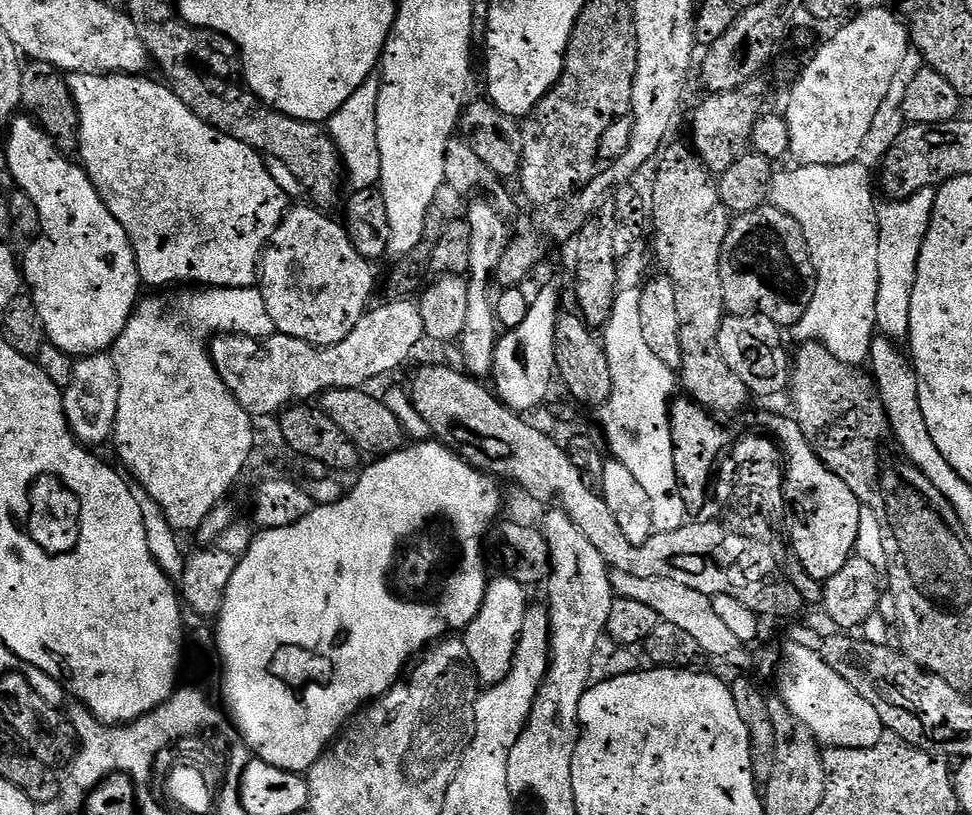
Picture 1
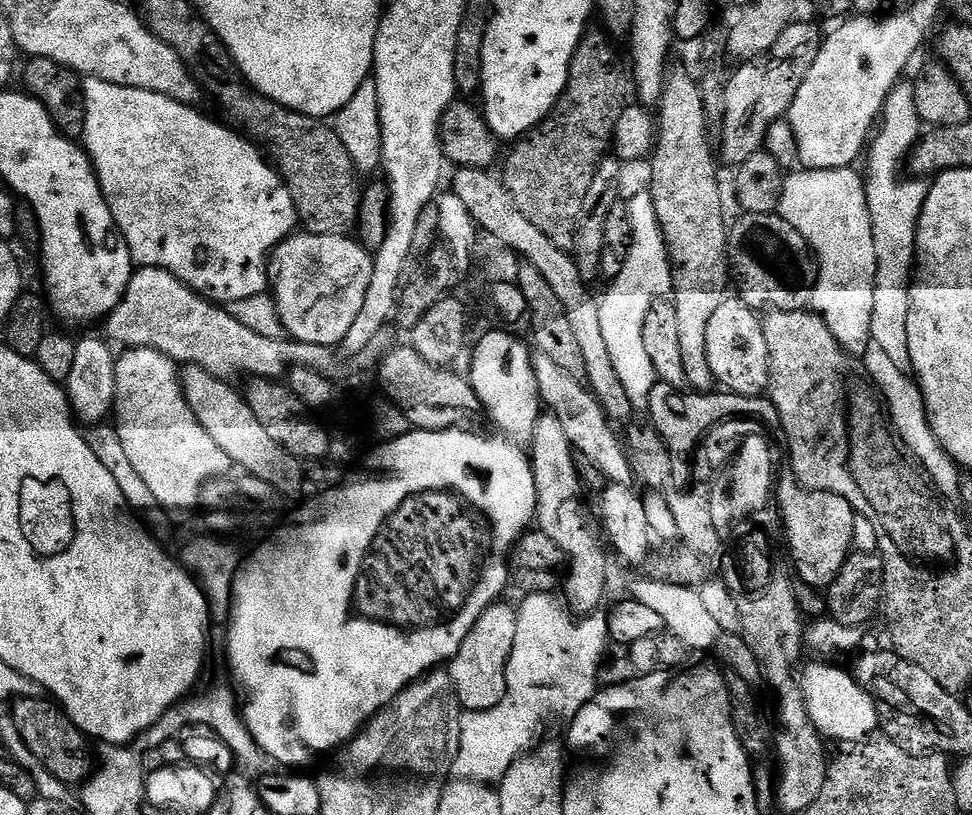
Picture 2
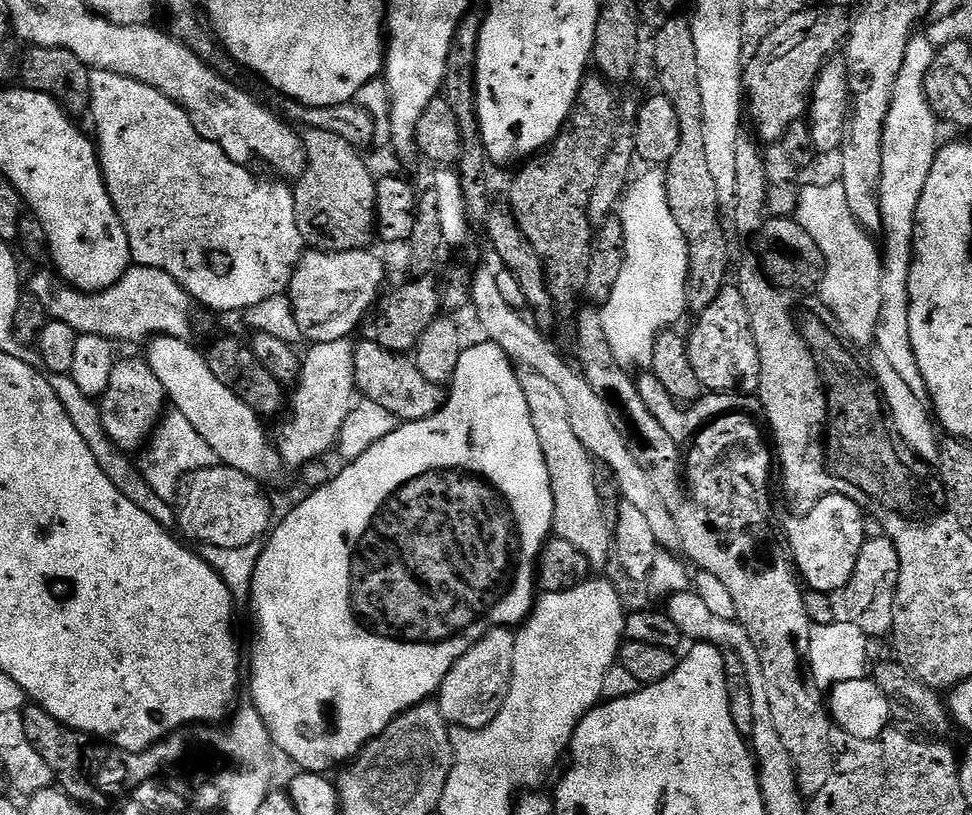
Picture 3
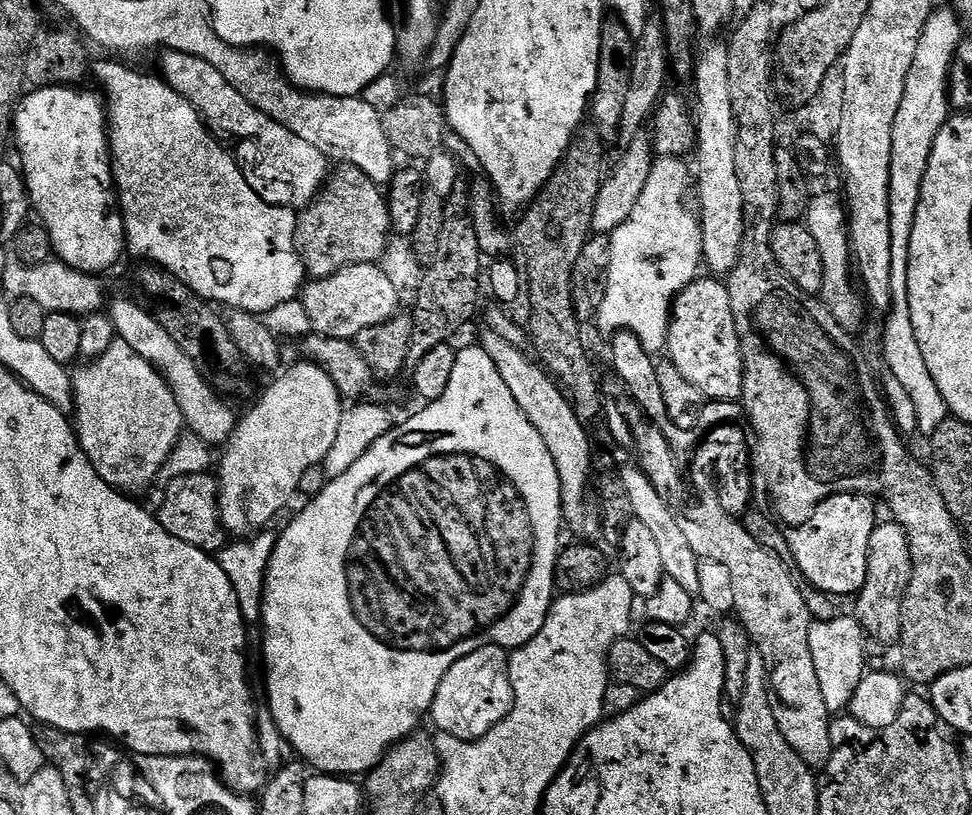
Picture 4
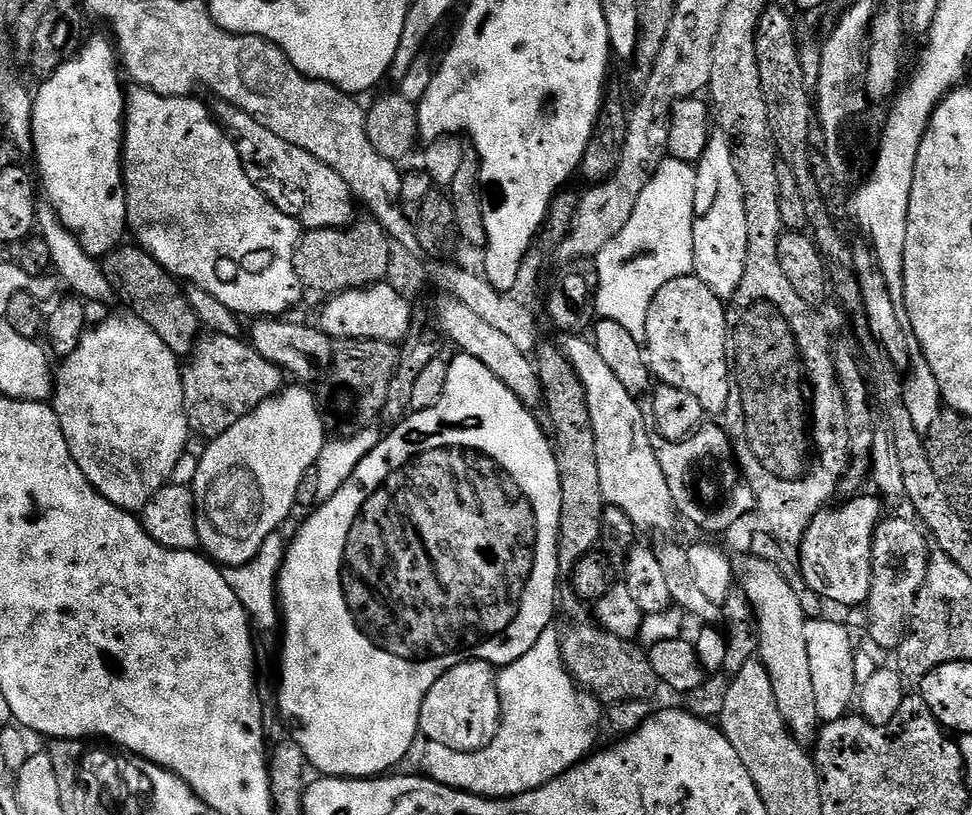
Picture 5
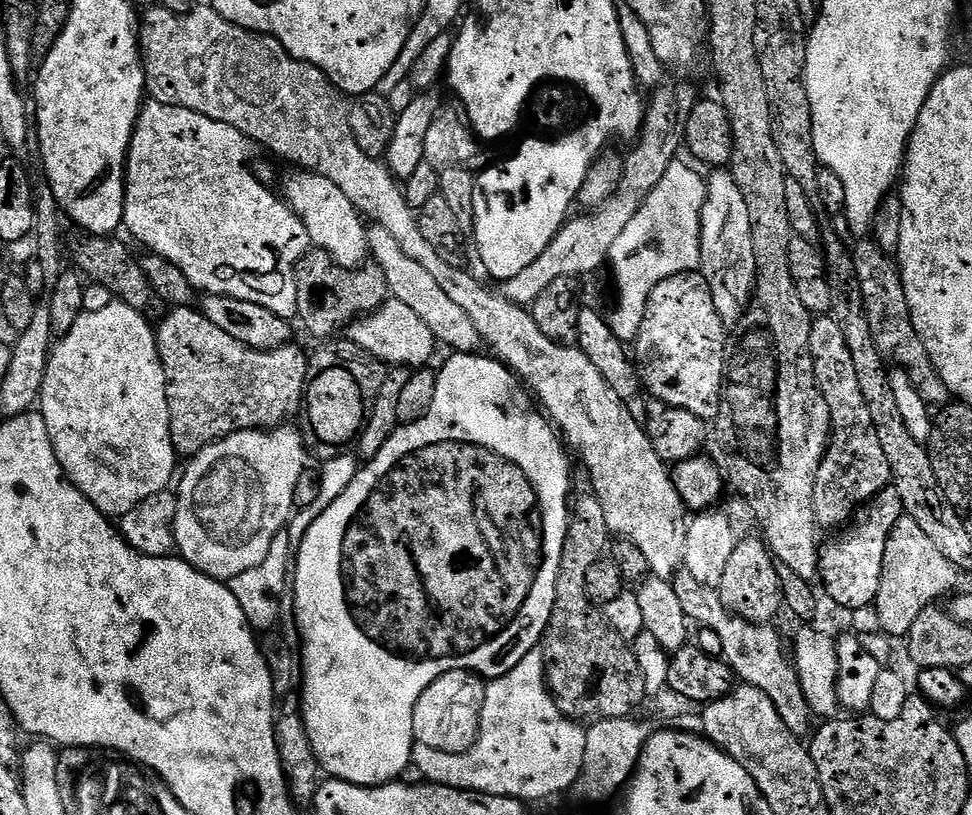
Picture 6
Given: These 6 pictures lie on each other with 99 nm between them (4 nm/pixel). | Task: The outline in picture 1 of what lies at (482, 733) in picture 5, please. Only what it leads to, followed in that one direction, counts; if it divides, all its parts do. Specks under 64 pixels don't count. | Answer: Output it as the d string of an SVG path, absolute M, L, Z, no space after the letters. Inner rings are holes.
M508 576L493 577L489 581L480 613L470 621L462 633L468 663L471 664L472 671L475 672L477 681L481 685L497 684L502 682L502 678L506 678L506 674L510 674L516 643L522 634L522 622L530 607L526 592L527 589L522 584L514 582Z

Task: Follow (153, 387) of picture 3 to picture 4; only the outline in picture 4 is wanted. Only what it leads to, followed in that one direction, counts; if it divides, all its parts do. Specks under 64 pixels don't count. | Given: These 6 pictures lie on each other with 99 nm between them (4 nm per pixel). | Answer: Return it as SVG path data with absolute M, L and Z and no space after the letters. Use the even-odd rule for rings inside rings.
M119 338L97 360L87 361L83 366L77 367L72 376L74 427L80 449L111 488L125 494L144 492L152 483L157 483L162 466L186 432L174 394L159 370Z

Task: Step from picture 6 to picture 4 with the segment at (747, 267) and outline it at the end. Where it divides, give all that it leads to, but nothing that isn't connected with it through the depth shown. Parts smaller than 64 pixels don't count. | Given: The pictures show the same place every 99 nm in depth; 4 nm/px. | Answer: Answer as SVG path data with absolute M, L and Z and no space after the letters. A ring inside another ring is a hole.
M722 39L708 40L704 46L699 47L698 59L694 64L694 81L696 80L696 100L694 99L694 115L696 117L696 150L695 159L700 159L700 208L698 207L698 219L700 222L700 233L702 234L702 250L704 251L702 260L709 268L709 273L715 274L717 277L727 277L729 272L734 270L734 266L740 257L740 247L742 246L742 238L744 237L744 207L742 206L742 186L738 178L738 170L734 166L734 146L736 145L736 119L734 118L734 110L730 106L730 74L728 73L728 45Z

